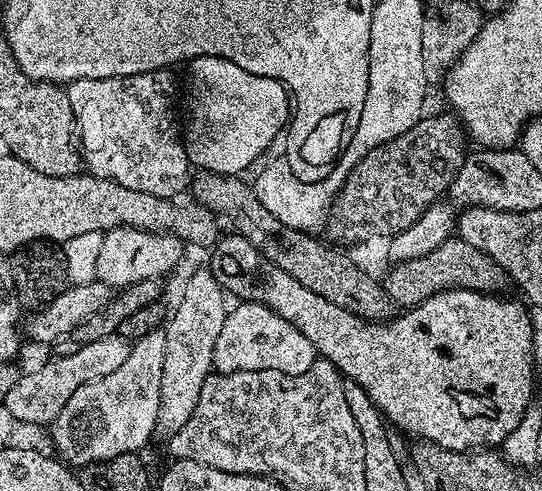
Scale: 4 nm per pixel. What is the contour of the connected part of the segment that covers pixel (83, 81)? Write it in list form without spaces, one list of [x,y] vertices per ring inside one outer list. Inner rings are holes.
[[[157,68],[144,74],[116,78],[80,78],[65,85],[82,163],[89,175],[120,182],[120,186],[128,186],[128,190],[140,190],[140,194],[152,194],[165,200],[181,197],[181,192],[189,189],[192,165],[186,156],[180,116],[174,113],[174,95],[178,88],[172,73],[170,68]]]

